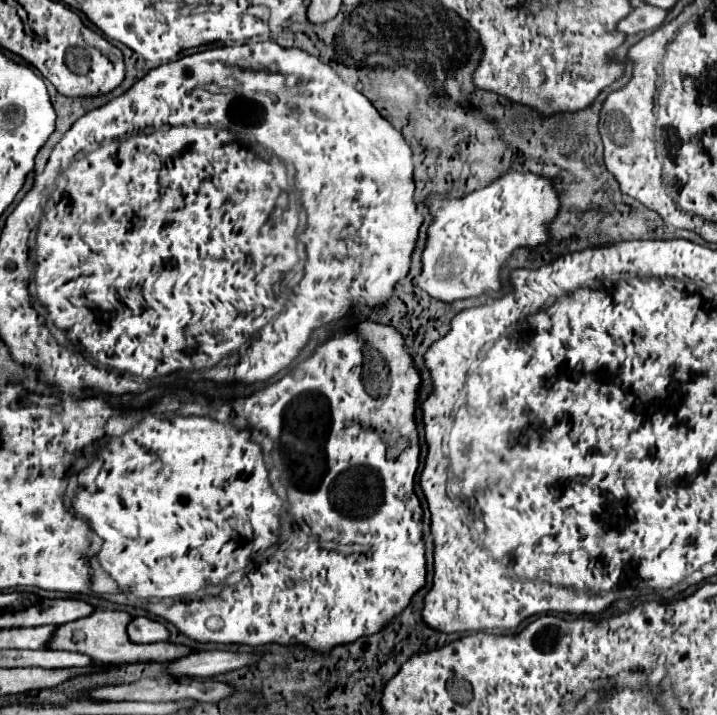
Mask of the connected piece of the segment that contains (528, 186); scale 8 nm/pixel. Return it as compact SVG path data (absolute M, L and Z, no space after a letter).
M507 172L487 188L471 192L461 200L429 196L427 204L435 220L423 250L423 274L413 282L443 302L499 290L501 264L505 264L509 254L519 246L529 246L537 252L543 250L549 240L547 224L559 210L553 182L531 172Z

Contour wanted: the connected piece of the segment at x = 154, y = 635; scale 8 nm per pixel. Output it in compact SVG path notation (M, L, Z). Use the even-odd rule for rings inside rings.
M137 616L131 620L129 628L127 628L127 634L133 642L137 644L153 644L153 642L163 642L163 640L169 640L169 630L157 622L157 620L151 620L147 616Z

